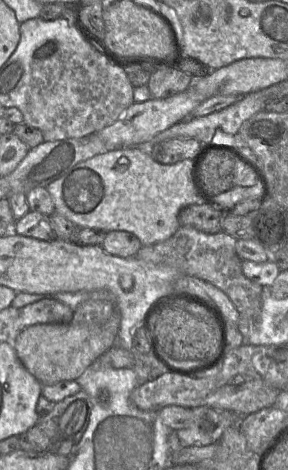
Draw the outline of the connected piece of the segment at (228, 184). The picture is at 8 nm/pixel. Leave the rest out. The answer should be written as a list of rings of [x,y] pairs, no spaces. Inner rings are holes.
[[[212,149],[198,167],[198,178],[204,191],[218,196],[235,187],[235,156],[226,149]]]

